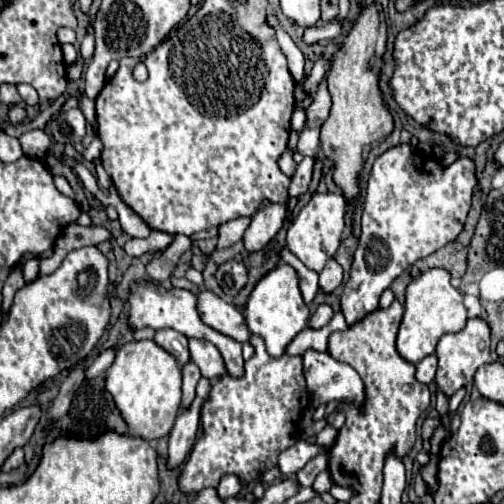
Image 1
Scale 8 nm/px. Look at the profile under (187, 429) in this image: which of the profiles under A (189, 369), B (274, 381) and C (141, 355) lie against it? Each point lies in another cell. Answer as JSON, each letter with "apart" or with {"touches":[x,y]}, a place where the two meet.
{"A":{"touches":[194,394]},"B":{"touches":[206,402]},"C":{"touches":[174,422]}}

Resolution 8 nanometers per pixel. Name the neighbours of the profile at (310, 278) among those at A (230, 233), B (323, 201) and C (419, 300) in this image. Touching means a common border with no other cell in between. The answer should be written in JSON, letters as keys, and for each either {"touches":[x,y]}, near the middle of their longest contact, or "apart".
{"A":"apart","B":{"touches":[301,261]},"C":"apart"}

